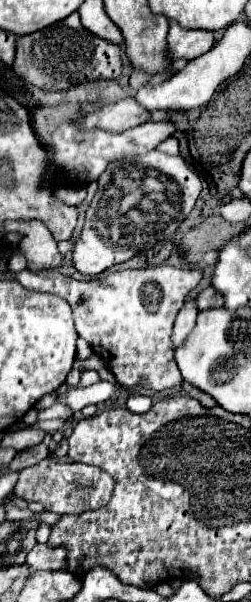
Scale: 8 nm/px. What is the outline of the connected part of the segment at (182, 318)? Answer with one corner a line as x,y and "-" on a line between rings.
188,300
178,312
176,322
174,322
174,348
180,346
180,342
184,342
184,338
192,332
192,328
196,326
196,316
198,316
196,302

